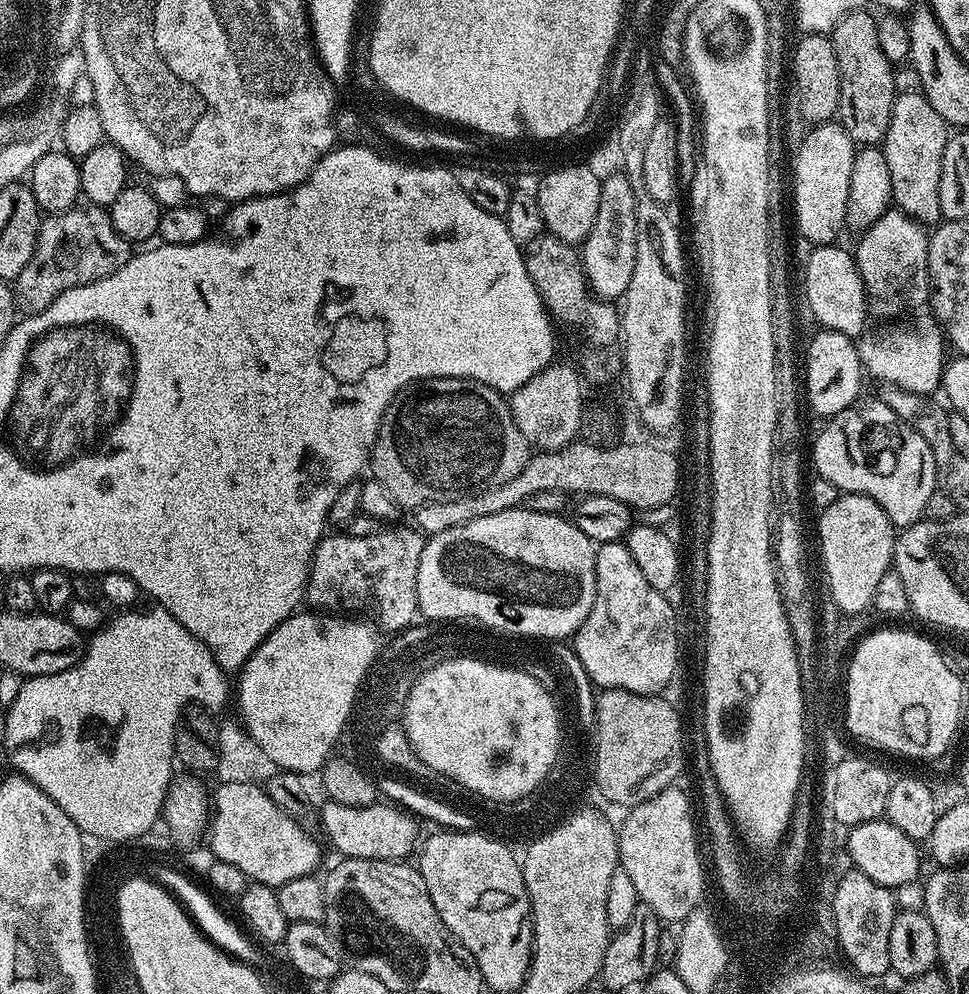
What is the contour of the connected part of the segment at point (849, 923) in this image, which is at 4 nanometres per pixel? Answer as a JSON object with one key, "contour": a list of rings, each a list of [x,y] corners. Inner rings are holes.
{"contour":[[[849,870],[848,873],[841,875],[836,882],[837,892],[834,894],[833,898],[833,906],[834,906],[834,918],[837,920],[837,942],[839,944],[839,951],[842,953],[842,956],[845,956],[848,961],[846,961],[847,967],[851,969],[851,971],[855,972],[857,976],[863,976],[865,978],[876,978],[872,976],[884,976],[889,975],[892,972],[891,964],[890,964],[890,930],[891,926],[894,923],[894,918],[898,911],[898,905],[896,905],[896,900],[894,897],[893,889],[887,888],[886,886],[882,886],[878,882],[874,882],[870,879],[866,874],[862,874],[861,872],[857,872],[855,870]]]}

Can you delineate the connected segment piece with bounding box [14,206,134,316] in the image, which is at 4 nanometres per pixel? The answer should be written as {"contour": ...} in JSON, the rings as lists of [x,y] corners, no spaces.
{"contour":[[[77,206],[45,215],[40,221],[34,254],[30,254],[30,262],[26,262],[22,274],[14,281],[16,307],[24,316],[38,314],[46,310],[54,298],[66,294],[66,290],[122,270],[133,254],[133,245],[118,234],[107,207]]]}

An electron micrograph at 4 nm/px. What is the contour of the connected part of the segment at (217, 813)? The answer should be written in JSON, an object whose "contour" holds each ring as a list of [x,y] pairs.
{"contour":[[[226,782],[216,784],[216,793],[210,796],[210,819],[206,829],[208,848],[213,857],[222,862],[230,862],[230,866],[238,866],[249,881],[267,884],[269,888],[279,888],[286,882],[294,882],[294,878],[313,875],[320,864],[320,846],[317,837],[303,828],[298,821],[283,812],[264,791],[259,783]]]}

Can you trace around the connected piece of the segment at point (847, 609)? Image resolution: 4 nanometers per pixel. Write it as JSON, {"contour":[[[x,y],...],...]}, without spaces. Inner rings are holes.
{"contour":[[[842,494],[833,504],[823,509],[820,516],[820,556],[824,559],[824,576],[828,579],[828,592],[841,609],[841,613],[867,612],[873,607],[878,582],[882,574],[893,567],[892,551],[896,548],[897,529],[888,521],[888,516],[869,496]]]}

